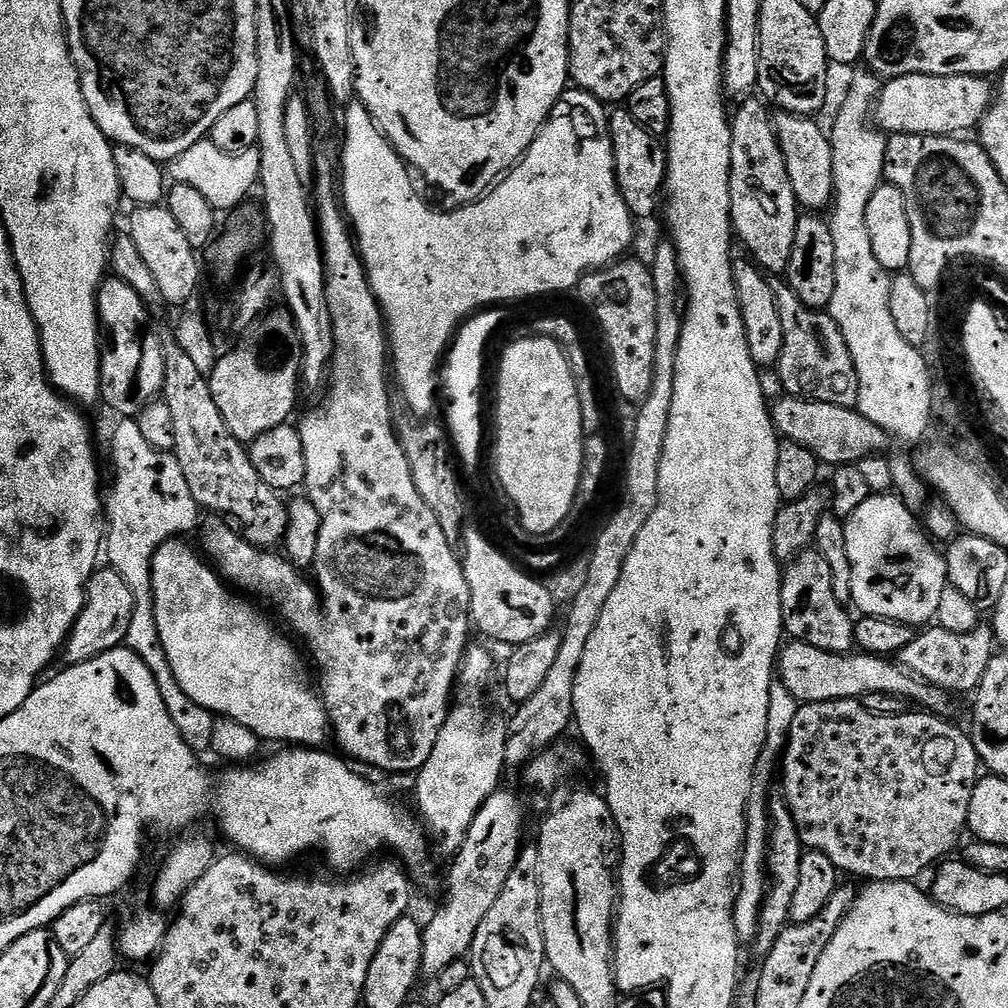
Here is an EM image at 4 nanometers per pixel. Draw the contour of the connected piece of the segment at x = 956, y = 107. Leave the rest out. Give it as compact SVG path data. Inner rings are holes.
M895 76L874 101L874 124L885 134L956 136L977 127L994 99L994 88L982 76Z

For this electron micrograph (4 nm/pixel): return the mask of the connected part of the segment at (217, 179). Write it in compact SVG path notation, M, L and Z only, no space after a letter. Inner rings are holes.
M205 138L190 146L190 150L182 153L177 160L171 161L170 176L175 183L194 186L194 190L200 191L202 198L206 198L206 202L210 202L217 213L231 213L239 209L247 201L244 199L251 194L252 188L254 192L257 187L260 179L260 152L256 148L241 152L218 150L211 138Z

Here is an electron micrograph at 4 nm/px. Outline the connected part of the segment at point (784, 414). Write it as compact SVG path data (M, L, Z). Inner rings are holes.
M785 395L783 400L777 400L771 405L772 425L784 440L792 440L798 446L806 446L815 454L821 465L839 466L842 464L859 465L867 456L878 456L887 453L890 437L870 418L866 418L856 408L843 408L842 406L830 406L830 402L814 402L813 400L801 400L799 396Z

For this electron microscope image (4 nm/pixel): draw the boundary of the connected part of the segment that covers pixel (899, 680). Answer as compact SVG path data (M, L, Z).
M788 642L781 647L778 657L778 680L801 704L860 700L868 694L886 694L897 696L904 702L917 700L920 703L917 705L924 710L940 710L946 700L946 693L941 688L924 683L907 668L891 659L867 654L827 652L818 650L818 646L803 642Z

